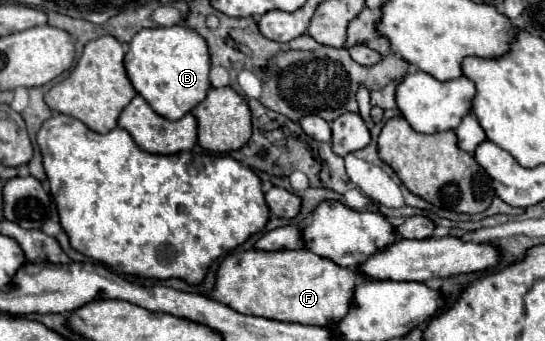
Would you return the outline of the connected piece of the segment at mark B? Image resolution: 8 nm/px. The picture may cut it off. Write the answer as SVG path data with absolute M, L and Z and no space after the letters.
M188 26L168 28L144 28L140 30L124 56L128 78L136 92L150 102L156 114L178 120L188 114L198 102L206 98L210 90L210 50L208 42Z

